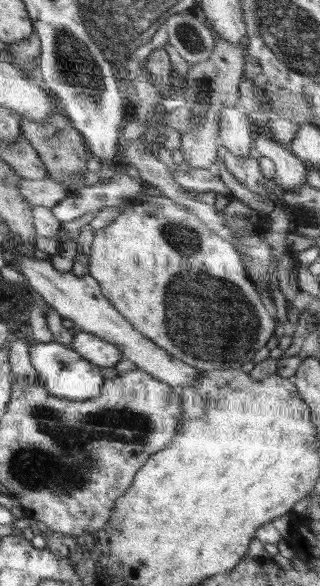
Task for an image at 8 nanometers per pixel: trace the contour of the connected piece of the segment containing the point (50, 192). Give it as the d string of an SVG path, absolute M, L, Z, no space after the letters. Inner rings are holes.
M19 177L19 191L32 206L51 209L68 196L69 187L53 181L50 177L39 180L27 180Z

